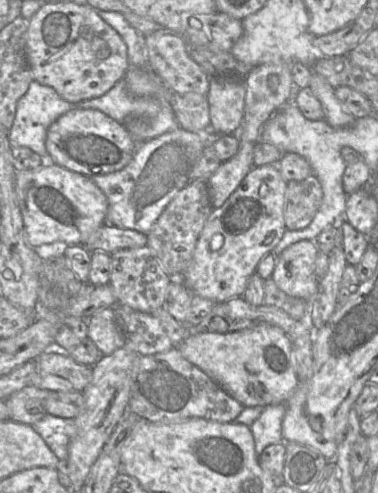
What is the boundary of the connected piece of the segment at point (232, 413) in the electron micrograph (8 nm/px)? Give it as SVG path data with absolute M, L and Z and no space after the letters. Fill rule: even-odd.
M176 347L150 355L137 354L132 363L128 410L143 419L162 424L174 424L190 418L227 423L236 420L243 409L243 405L224 391L200 368L186 360Z

